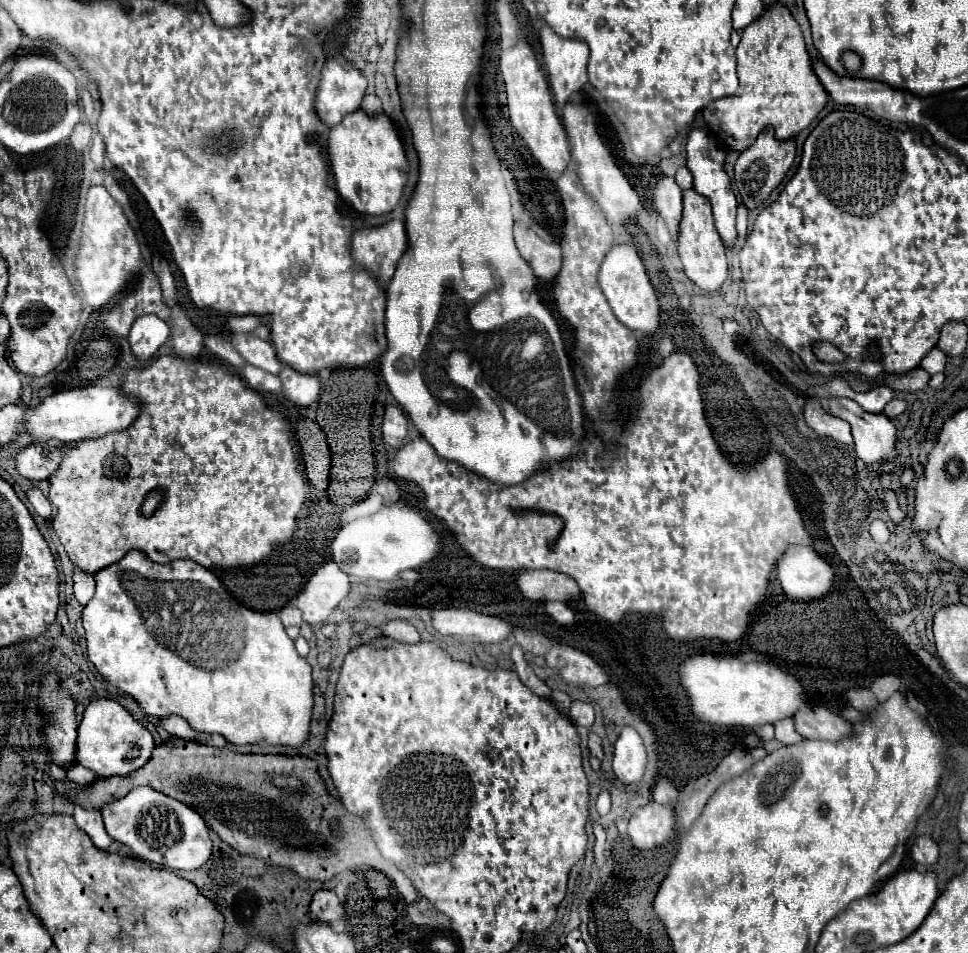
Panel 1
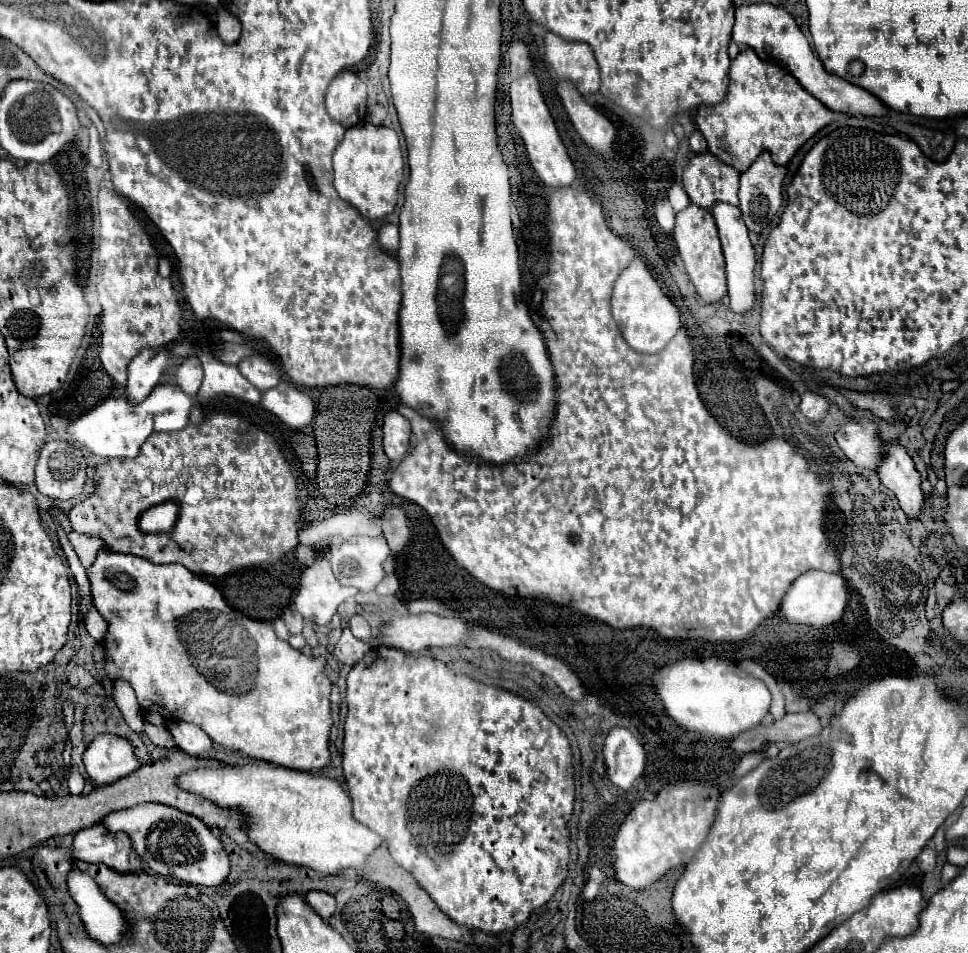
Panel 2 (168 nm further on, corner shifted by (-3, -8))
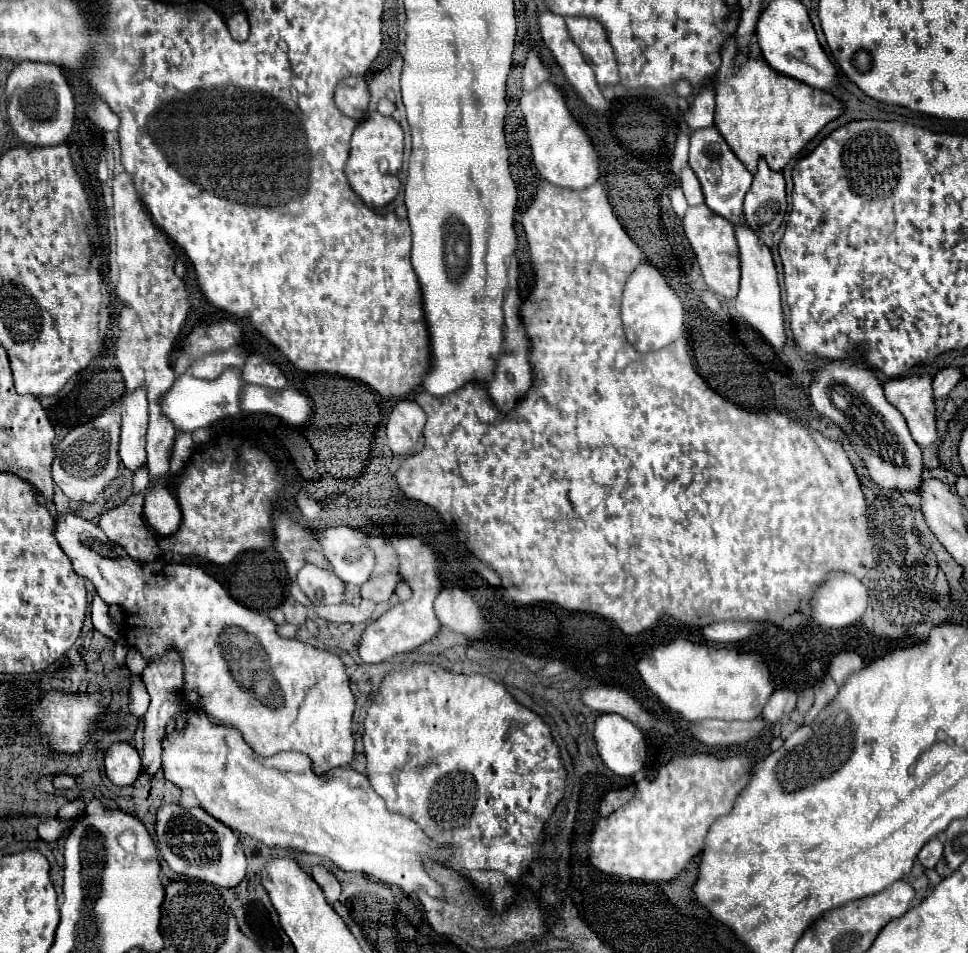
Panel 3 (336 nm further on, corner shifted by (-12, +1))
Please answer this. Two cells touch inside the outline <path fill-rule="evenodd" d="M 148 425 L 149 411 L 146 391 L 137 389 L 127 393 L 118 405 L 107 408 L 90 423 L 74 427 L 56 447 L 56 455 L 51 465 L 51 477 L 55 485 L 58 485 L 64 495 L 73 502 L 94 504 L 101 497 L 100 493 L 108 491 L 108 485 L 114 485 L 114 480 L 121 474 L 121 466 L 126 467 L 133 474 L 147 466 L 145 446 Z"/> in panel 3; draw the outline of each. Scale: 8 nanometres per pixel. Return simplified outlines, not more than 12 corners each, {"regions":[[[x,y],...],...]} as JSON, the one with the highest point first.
{"regions":[[[146,391],[118,403],[121,466],[135,474],[147,466]],[[107,408],[56,447],[51,477],[94,504],[121,474],[121,412]]]}

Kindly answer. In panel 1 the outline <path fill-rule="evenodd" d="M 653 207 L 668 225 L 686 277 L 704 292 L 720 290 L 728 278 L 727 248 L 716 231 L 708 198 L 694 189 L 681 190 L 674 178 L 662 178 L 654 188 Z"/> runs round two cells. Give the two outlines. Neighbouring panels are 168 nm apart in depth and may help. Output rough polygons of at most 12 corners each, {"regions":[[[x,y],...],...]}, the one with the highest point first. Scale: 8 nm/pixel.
{"regions":[[[674,178],[657,182],[653,207],[675,242],[683,190]],[[683,191],[675,244],[704,292],[728,278],[727,248],[708,198]]]}

